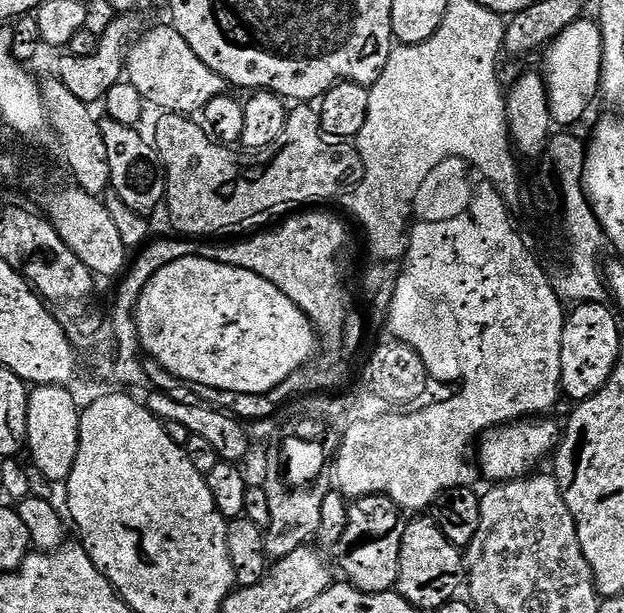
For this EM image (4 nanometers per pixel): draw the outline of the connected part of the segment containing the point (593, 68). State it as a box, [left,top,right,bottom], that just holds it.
[541,19,601,125]

